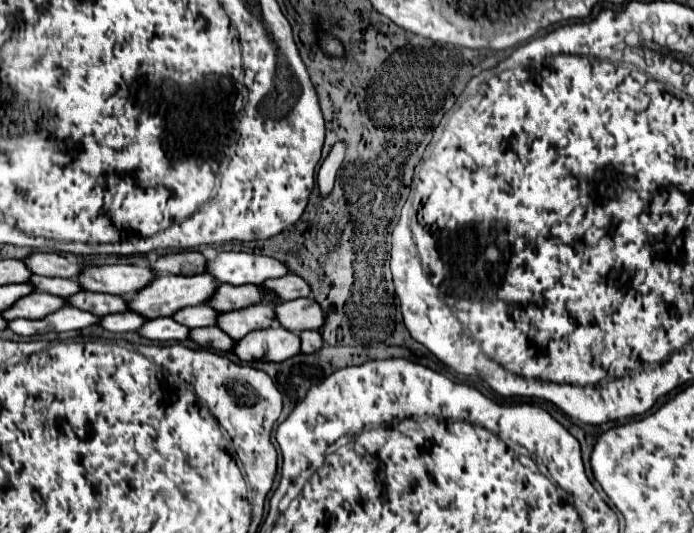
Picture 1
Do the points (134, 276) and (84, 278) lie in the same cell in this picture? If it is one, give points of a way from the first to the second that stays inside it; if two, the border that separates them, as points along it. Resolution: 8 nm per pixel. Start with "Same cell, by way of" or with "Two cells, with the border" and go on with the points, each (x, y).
Same cell, by way of (130, 280), (100, 272)

